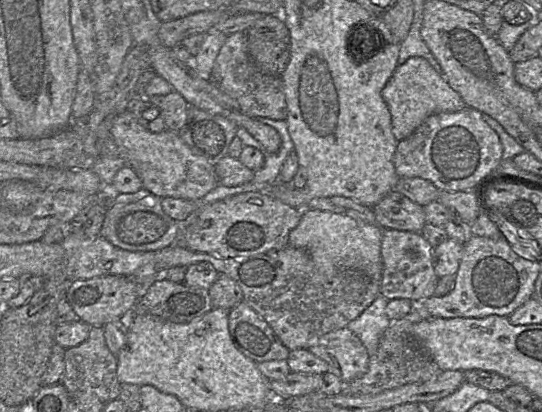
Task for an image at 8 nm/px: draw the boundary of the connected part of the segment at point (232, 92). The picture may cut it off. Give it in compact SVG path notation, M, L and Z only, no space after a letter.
M237 32L227 37L216 58L211 81L223 93L236 100L247 116L286 121L288 110L282 80L278 76L266 75L258 70L249 55L245 32Z

